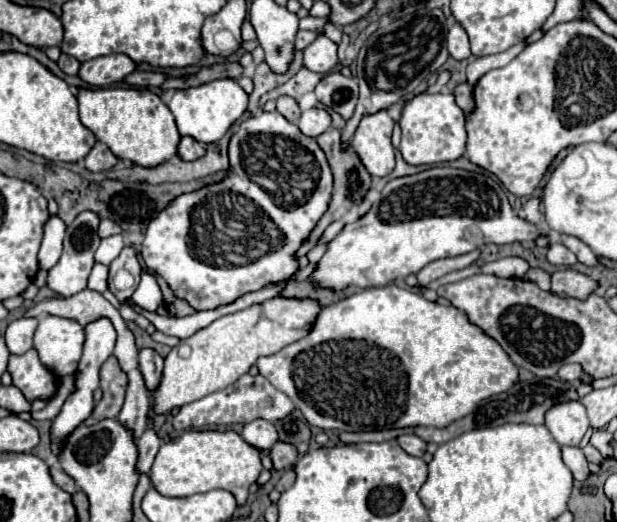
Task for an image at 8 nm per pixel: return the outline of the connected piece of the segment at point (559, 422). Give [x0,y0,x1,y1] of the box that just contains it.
[545,401,589,447]

